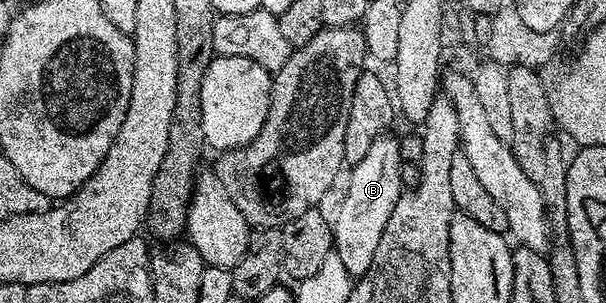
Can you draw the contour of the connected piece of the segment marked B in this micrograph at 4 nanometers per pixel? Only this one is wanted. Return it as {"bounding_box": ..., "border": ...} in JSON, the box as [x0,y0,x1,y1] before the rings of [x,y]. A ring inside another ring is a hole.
{"bounding_box":[331,135,402,279],"border":[[[392,135],[375,139],[367,155],[352,166],[346,197],[341,201],[337,217],[331,221],[333,248],[339,259],[343,259],[343,267],[347,267],[350,277],[360,279],[371,267],[383,227],[387,227],[387,219],[391,219],[391,211],[395,211],[395,203],[399,203],[402,192],[400,143]]]}

